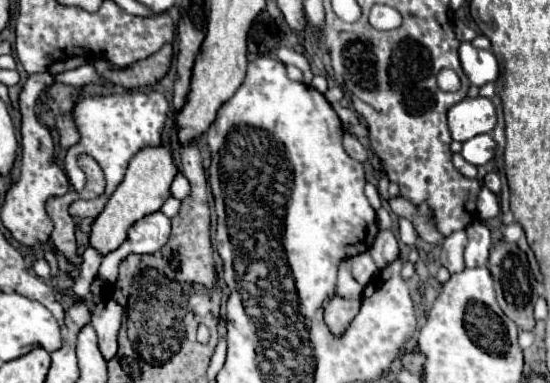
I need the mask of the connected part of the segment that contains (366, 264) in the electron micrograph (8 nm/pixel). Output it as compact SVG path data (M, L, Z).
M362 252L352 258L352 276L356 278L358 284L366 286L374 278L376 272L378 272L378 266L374 264L370 252Z

